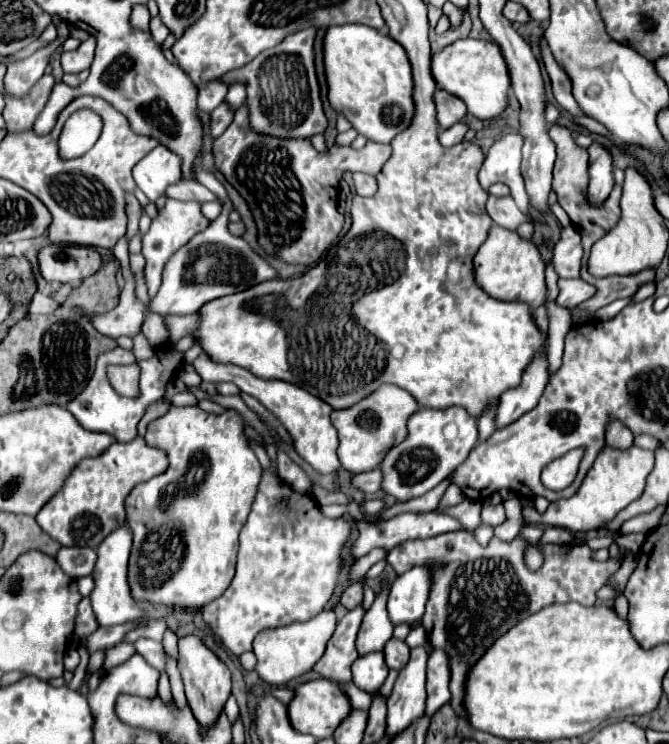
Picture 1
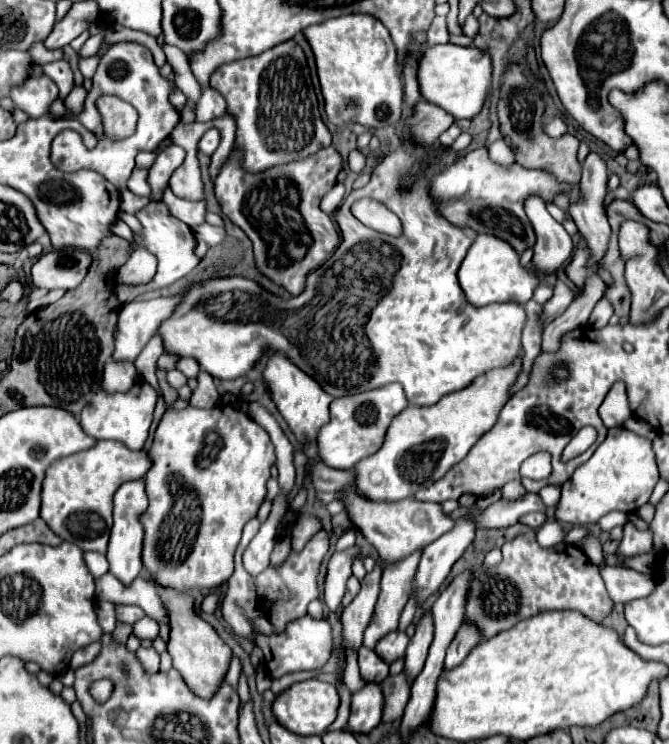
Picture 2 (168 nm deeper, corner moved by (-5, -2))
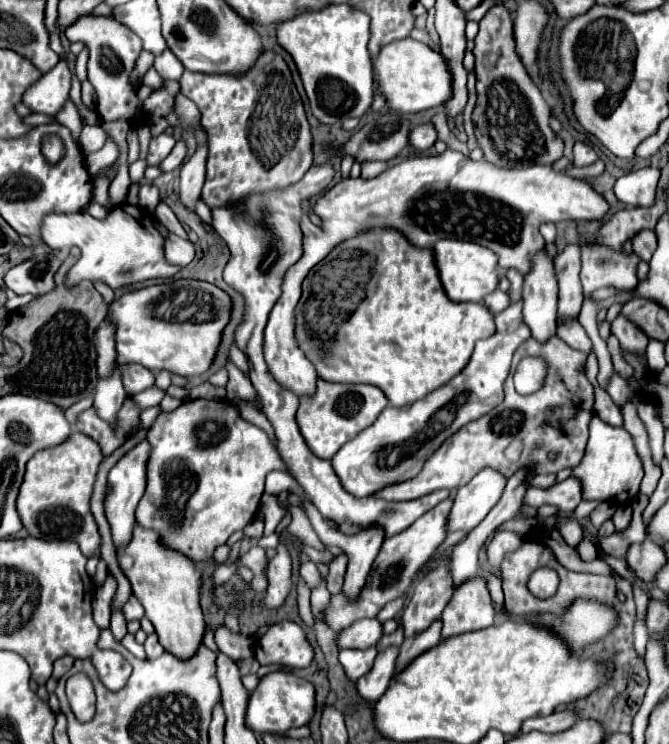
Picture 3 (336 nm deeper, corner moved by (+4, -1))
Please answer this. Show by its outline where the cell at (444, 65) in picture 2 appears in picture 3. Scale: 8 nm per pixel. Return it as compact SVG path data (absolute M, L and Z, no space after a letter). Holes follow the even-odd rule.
M404 38L382 48L380 56L374 60L376 82L384 92L390 108L400 114L424 112L430 108L440 108L452 98L452 72L450 62L430 46Z

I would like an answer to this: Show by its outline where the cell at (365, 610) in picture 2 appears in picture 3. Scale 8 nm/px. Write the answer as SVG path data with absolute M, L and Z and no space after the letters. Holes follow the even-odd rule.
M310 500L304 506L306 506L306 514L316 534L324 534L324 542L344 548L350 562L348 562L348 572L346 572L346 582L342 586L342 594L348 600L356 600L362 594L362 588L366 586L374 558L378 556L380 546L384 542L384 532L380 528L370 528L370 530L362 530L356 536L344 536L340 534L340 530L330 526L326 518L322 518L314 510Z

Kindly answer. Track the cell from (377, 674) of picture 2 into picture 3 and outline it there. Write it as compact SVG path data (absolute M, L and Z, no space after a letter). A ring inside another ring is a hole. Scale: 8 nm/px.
M368 648L368 650L340 650L340 664L344 666L346 676L356 682L360 676L364 676L370 668L372 662L376 660L378 652L376 648Z

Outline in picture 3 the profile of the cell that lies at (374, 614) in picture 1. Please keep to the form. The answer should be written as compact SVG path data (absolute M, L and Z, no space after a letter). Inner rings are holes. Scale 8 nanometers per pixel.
M444 500L438 506L434 506L428 514L418 518L408 530L404 530L398 536L392 536L392 538L384 540L382 550L374 560L368 584L364 586L360 598L354 600L354 602L346 602L342 594L332 596L330 606L326 608L326 614L328 614L326 622L330 624L332 630L344 630L344 626L350 626L352 622L356 622L356 618L376 618L386 602L396 600L398 596L402 596L412 586L414 576L432 558L436 548L446 538L444 528L446 528L446 516L448 516L450 508L452 508L452 500Z

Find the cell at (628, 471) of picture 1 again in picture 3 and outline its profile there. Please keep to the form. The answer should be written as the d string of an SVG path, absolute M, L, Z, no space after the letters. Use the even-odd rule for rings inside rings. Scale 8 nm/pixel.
M594 416L590 422L590 440L586 446L586 454L582 462L572 470L572 476L580 478L580 486L584 486L584 500L628 506L638 496L638 488L644 478L644 466L634 448L632 436L624 428L614 428Z

